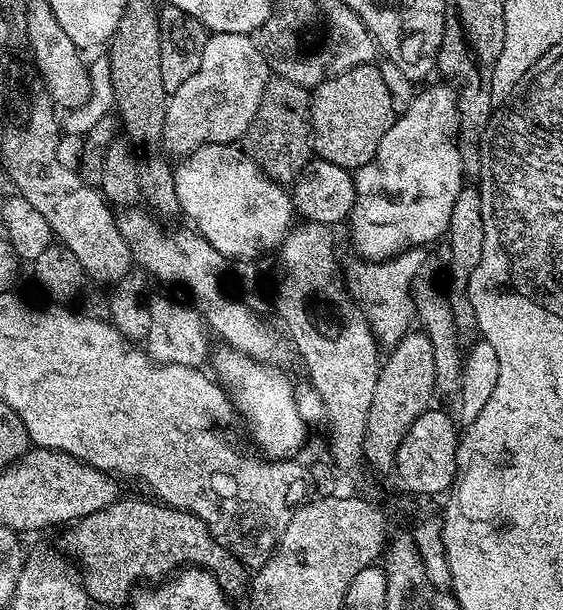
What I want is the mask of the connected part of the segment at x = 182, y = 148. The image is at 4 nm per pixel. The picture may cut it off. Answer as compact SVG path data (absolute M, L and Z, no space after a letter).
M210 33L206 37L203 60L199 60L195 76L189 77L187 84L168 95L162 132L164 149L176 156L184 156L199 146L210 146L216 142L236 143L247 132L251 120L255 120L255 112L263 100L263 88L270 77L271 71L261 54L261 47L250 35Z

